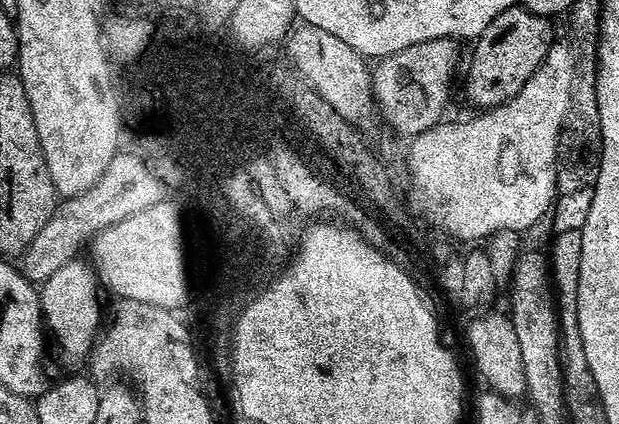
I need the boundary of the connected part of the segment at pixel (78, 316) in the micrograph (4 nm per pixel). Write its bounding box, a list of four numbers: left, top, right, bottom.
[39,260,103,354]

